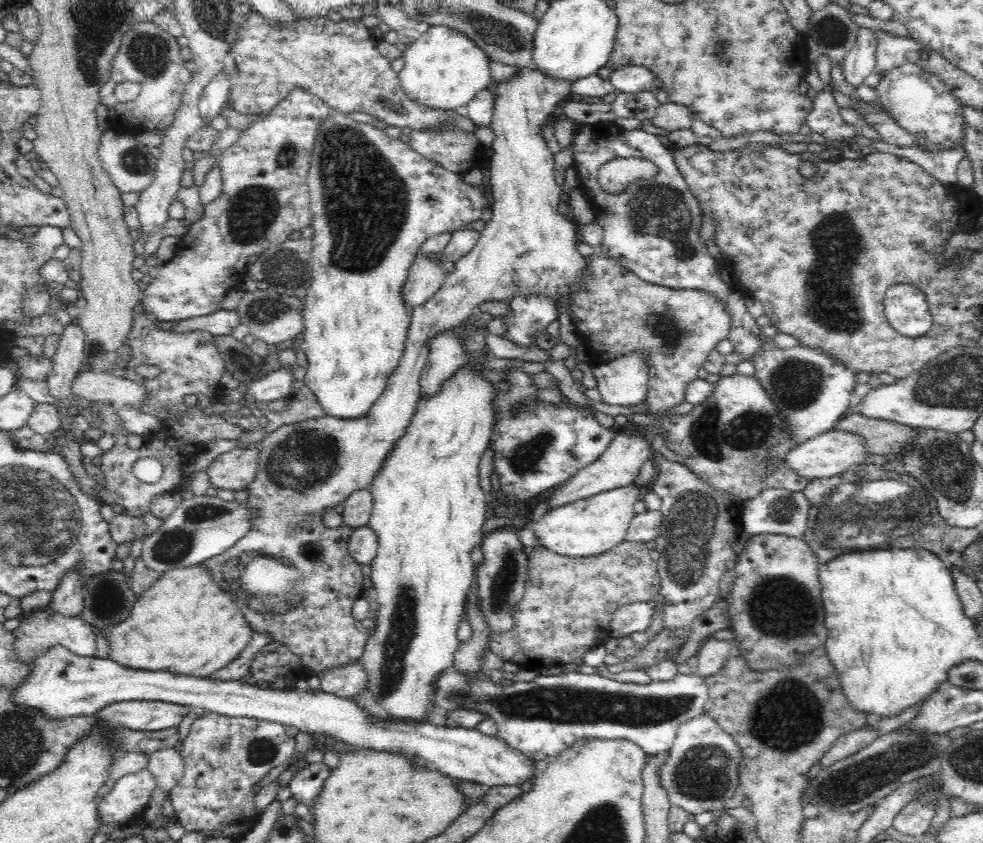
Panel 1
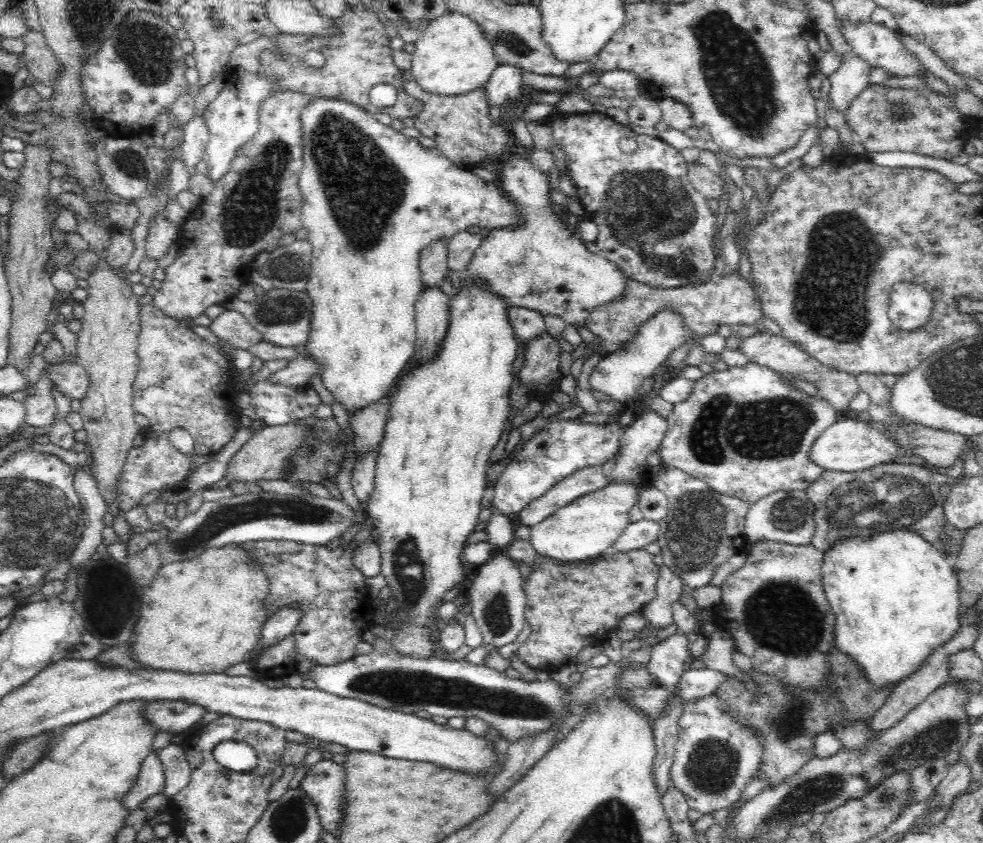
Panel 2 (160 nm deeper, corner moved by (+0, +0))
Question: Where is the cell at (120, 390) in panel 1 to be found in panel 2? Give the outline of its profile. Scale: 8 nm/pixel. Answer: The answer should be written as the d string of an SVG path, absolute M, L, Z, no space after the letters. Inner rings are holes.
M60 362L48 364L44 370L50 377L53 388L70 398L71 400L81 400L88 391L87 371L80 363Z

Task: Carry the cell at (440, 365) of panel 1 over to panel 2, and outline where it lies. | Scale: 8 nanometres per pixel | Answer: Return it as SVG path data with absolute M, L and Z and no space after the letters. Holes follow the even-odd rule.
M423 286L415 304L415 325L417 349L420 358L430 360L438 352L440 340L446 336L448 328L448 302L440 286Z

